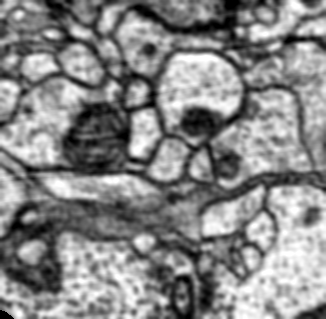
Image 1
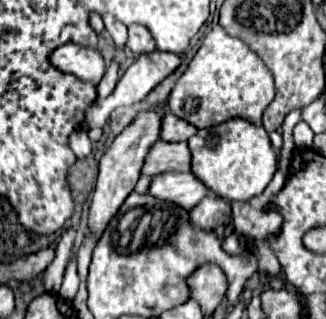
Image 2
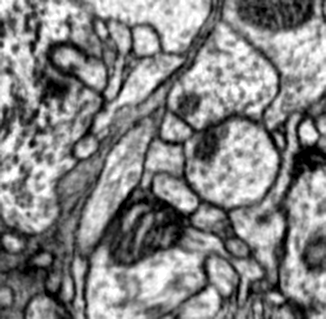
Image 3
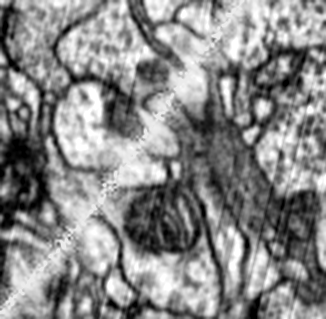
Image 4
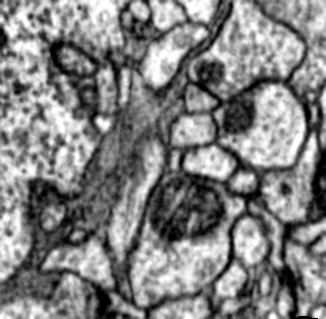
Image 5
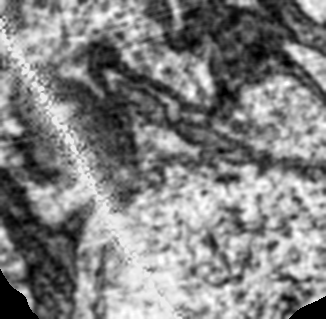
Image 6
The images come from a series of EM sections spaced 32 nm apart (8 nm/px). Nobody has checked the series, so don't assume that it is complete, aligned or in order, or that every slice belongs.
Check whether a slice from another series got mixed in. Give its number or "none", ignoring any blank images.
6

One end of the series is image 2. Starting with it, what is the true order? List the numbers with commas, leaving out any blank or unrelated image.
2, 3, 1, 5, 4

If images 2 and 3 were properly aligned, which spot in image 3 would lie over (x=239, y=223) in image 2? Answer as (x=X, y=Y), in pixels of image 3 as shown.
(x=240, y=230)

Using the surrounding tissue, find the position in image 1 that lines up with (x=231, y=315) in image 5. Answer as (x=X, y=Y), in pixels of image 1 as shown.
(x=7, y=50)

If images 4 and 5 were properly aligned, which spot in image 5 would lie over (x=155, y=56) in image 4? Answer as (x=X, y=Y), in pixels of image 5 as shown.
(x=206, y=55)

